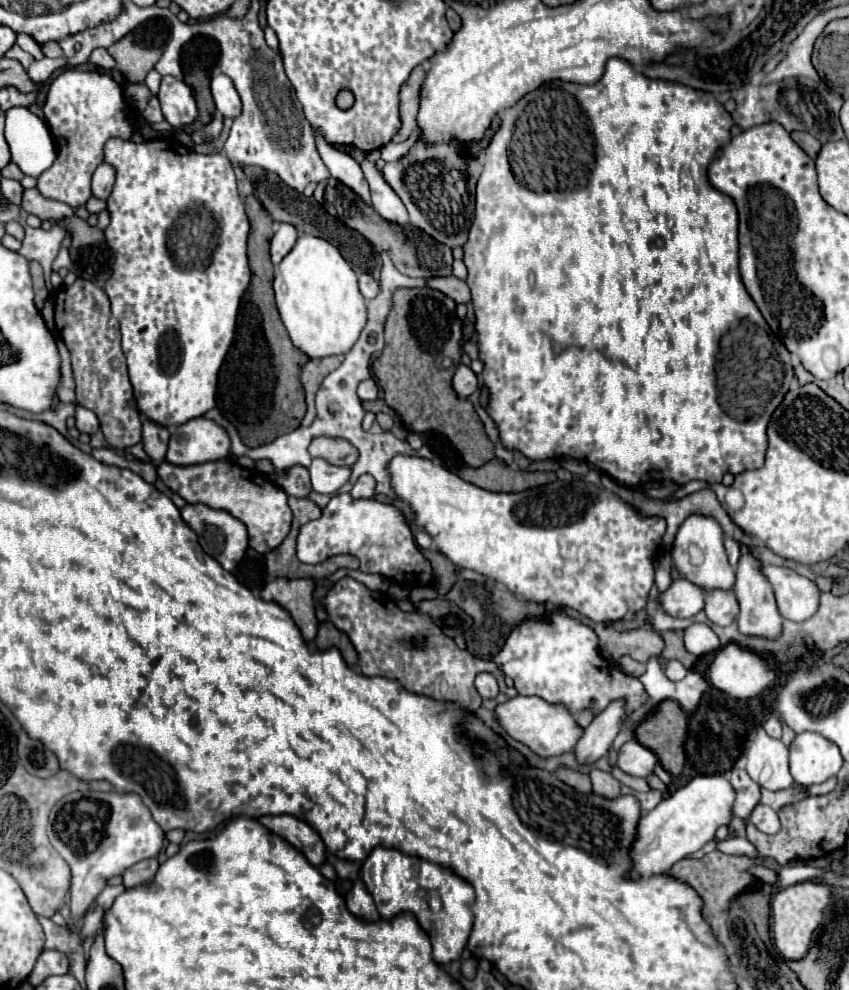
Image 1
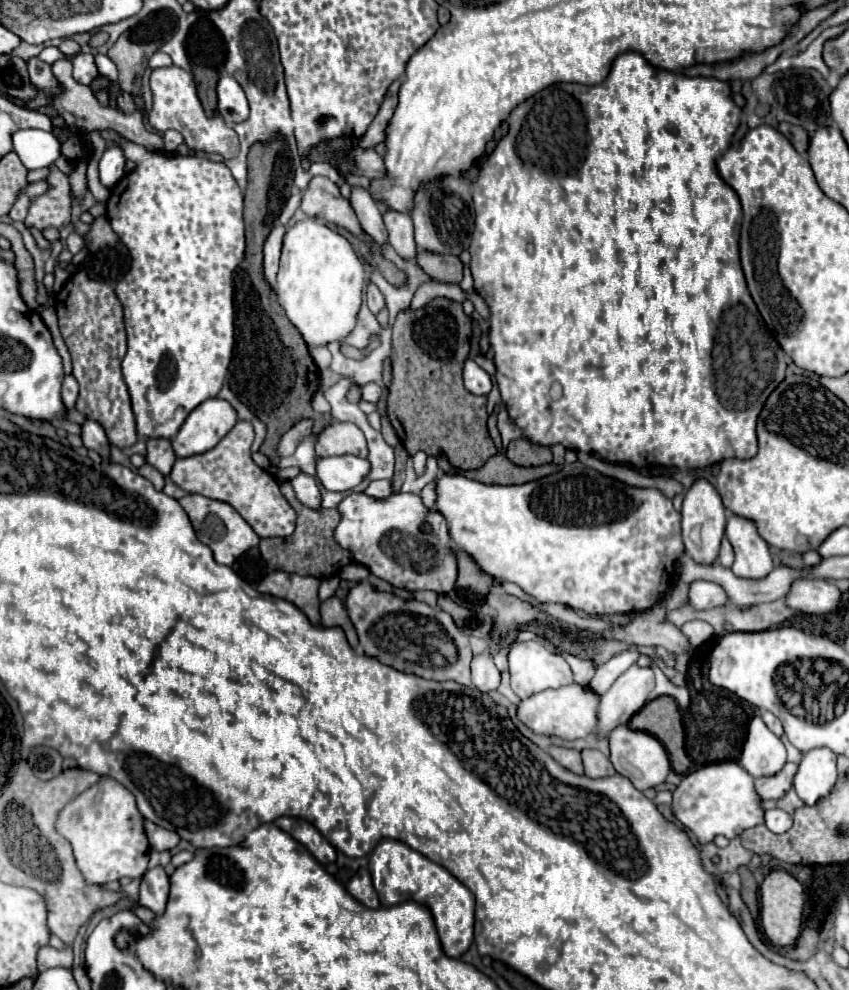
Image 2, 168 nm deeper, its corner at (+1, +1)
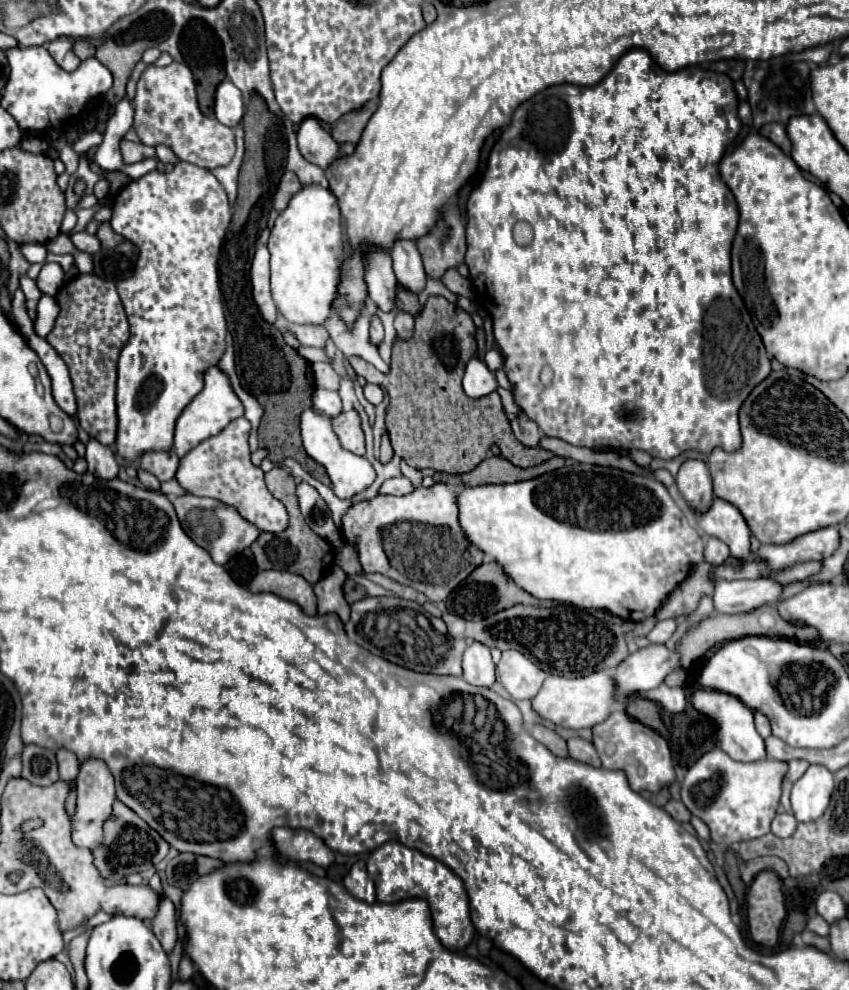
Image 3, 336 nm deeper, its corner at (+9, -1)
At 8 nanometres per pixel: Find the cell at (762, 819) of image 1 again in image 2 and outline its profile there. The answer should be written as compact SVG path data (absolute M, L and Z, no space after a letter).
M771 808L771 810L765 810L765 826L775 832L775 834L783 834L785 830L791 828L791 814L779 810L779 808Z

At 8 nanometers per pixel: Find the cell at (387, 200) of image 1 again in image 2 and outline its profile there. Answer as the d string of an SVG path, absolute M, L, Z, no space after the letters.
M377 202L383 214L385 228L389 232L389 244L401 258L415 258L417 244L413 240L413 220L407 212L397 212L387 206L387 202Z

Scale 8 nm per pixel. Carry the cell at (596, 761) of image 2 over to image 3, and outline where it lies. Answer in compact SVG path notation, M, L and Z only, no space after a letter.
M575 736L575 738L569 738L569 740L567 740L567 748L569 748L569 756L571 756L571 758L581 760L581 762L585 762L585 764L591 764L591 766L595 766L595 768L601 766L599 756L597 756L597 750L595 750L595 746L593 746L591 742Z

